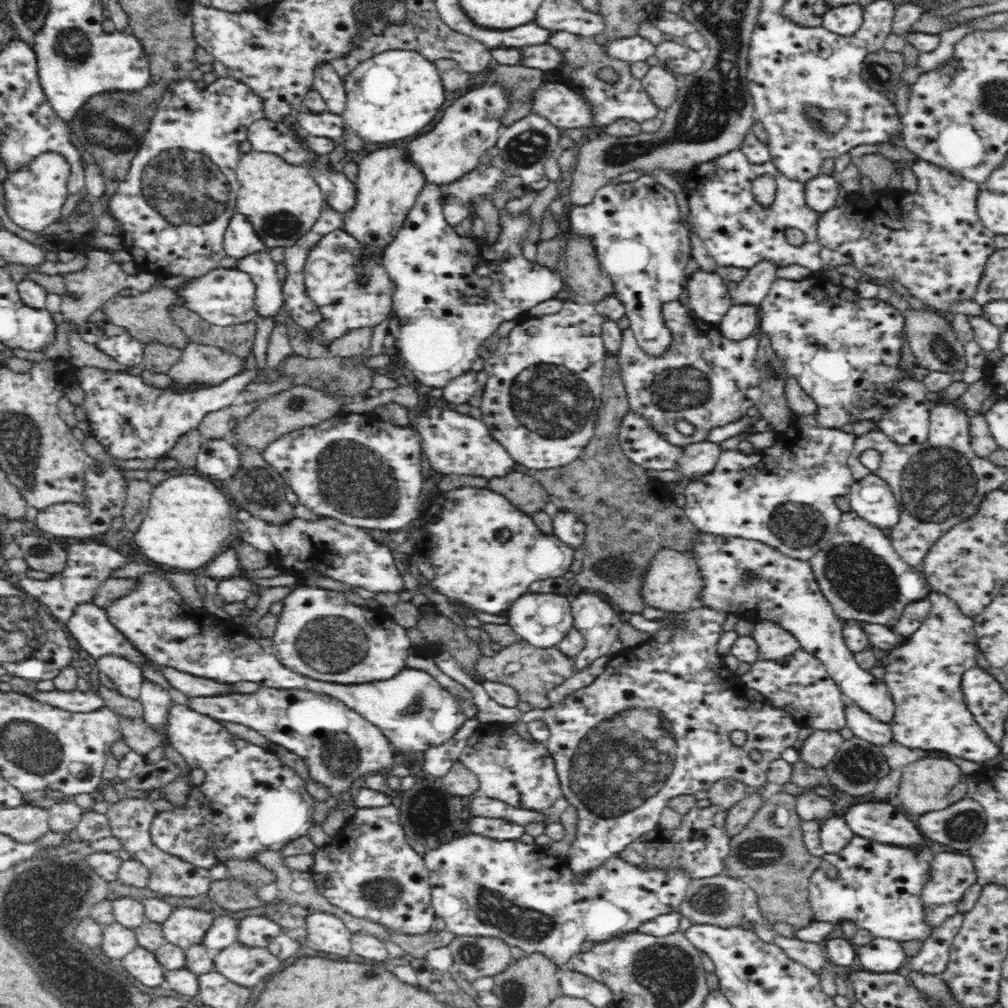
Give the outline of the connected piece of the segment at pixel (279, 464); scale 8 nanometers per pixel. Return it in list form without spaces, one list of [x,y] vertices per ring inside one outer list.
[[[376,413],[370,416],[344,414],[344,418],[334,418],[334,422],[323,422],[318,426],[289,432],[269,444],[262,453],[266,462],[285,478],[299,502],[318,517],[329,517],[352,527],[384,532],[400,530],[422,516],[420,510],[424,508],[420,495],[423,479],[420,442],[417,430],[388,423]]]

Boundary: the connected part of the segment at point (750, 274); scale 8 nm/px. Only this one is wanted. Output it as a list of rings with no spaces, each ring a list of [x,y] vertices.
[[[761,260],[749,268],[744,280],[737,283],[736,292],[732,292],[734,302],[760,305],[769,293],[772,283],[779,277],[781,268],[775,260]]]

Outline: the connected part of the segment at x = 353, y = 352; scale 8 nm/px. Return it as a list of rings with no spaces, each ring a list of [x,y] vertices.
[[[374,326],[349,330],[344,336],[337,338],[327,346],[327,355],[339,359],[350,359],[354,356],[364,355],[369,347],[372,334],[374,334]]]

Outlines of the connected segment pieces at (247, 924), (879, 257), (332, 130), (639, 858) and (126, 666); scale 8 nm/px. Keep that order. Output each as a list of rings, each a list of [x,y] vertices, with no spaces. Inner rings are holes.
[[[248,915],[240,920],[238,941],[248,945],[269,945],[274,938],[282,933],[282,926],[278,922],[267,918],[266,915]]]
[[[917,161],[914,165],[911,165],[911,169],[918,179],[918,188],[916,188],[916,192],[908,192],[903,188],[890,189],[887,186],[883,190],[875,190],[871,197],[865,198],[859,191],[850,191],[842,206],[834,205],[830,210],[819,213],[819,217],[817,218],[817,237],[818,243],[820,243],[819,257],[824,267],[836,267],[842,266],[842,264],[848,264],[848,266],[854,266],[856,270],[860,270],[862,274],[866,274],[866,276],[870,276],[870,278],[874,278],[874,280],[880,280],[880,282],[884,282],[884,284],[888,286],[892,284],[902,284],[904,288],[908,288],[910,296],[915,296],[916,299],[922,301],[926,306],[930,306],[930,308],[934,310],[934,313],[938,314],[938,312],[940,312],[940,314],[951,314],[952,317],[956,304],[975,298],[977,286],[983,279],[987,264],[989,263],[989,258],[994,256],[999,249],[995,243],[998,234],[986,228],[978,216],[976,198],[978,192],[981,190],[981,186],[973,184],[960,176],[952,176],[950,172],[946,172],[942,168],[924,161]]]
[[[300,113],[297,122],[310,136],[326,137],[336,146],[344,144],[346,140],[346,122],[342,115],[332,113],[322,113],[311,115],[310,113]]]
[[[710,805],[703,809],[693,808],[693,811],[683,816],[682,828],[673,832],[658,828],[656,833],[629,844],[621,855],[632,864],[683,866],[693,878],[724,875],[725,862],[731,853],[732,840],[732,834],[727,827],[728,815],[729,809],[720,805]]]
[[[108,654],[97,660],[97,666],[99,672],[106,674],[118,686],[123,696],[139,698],[144,677],[138,665],[120,655]]]

